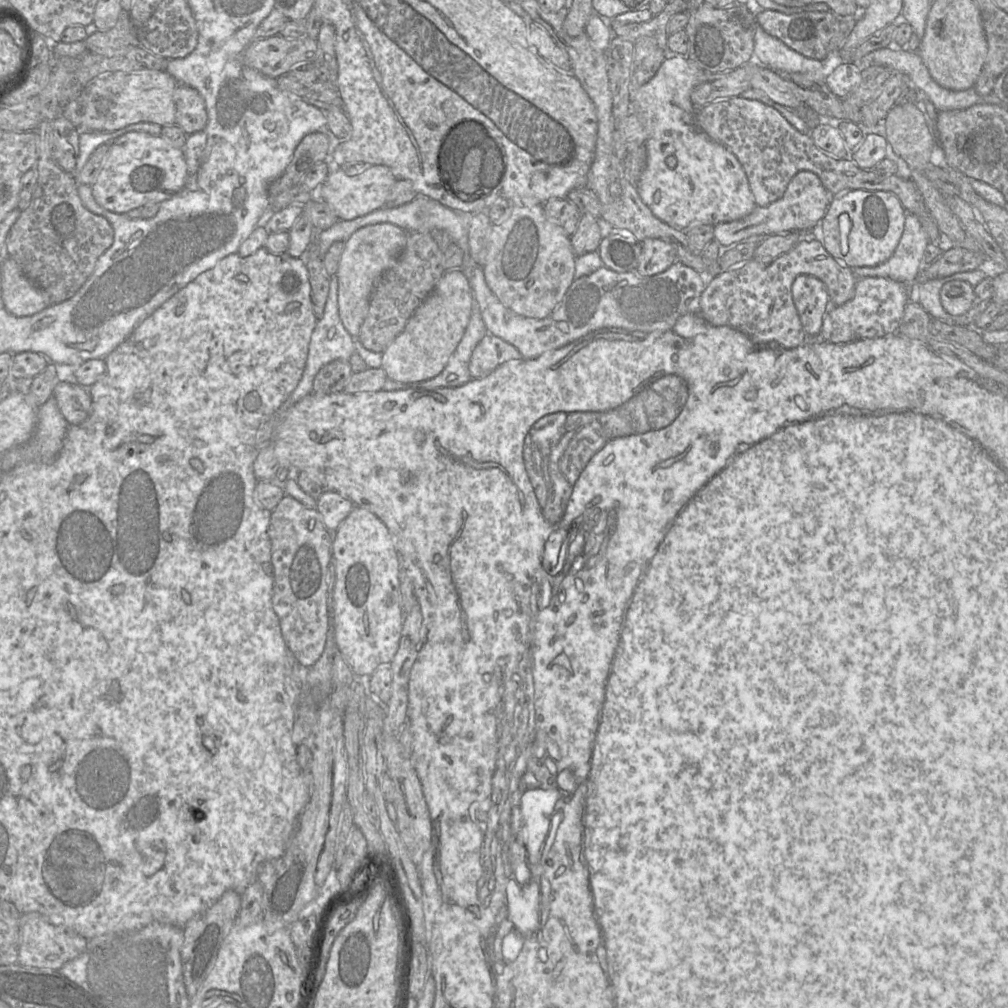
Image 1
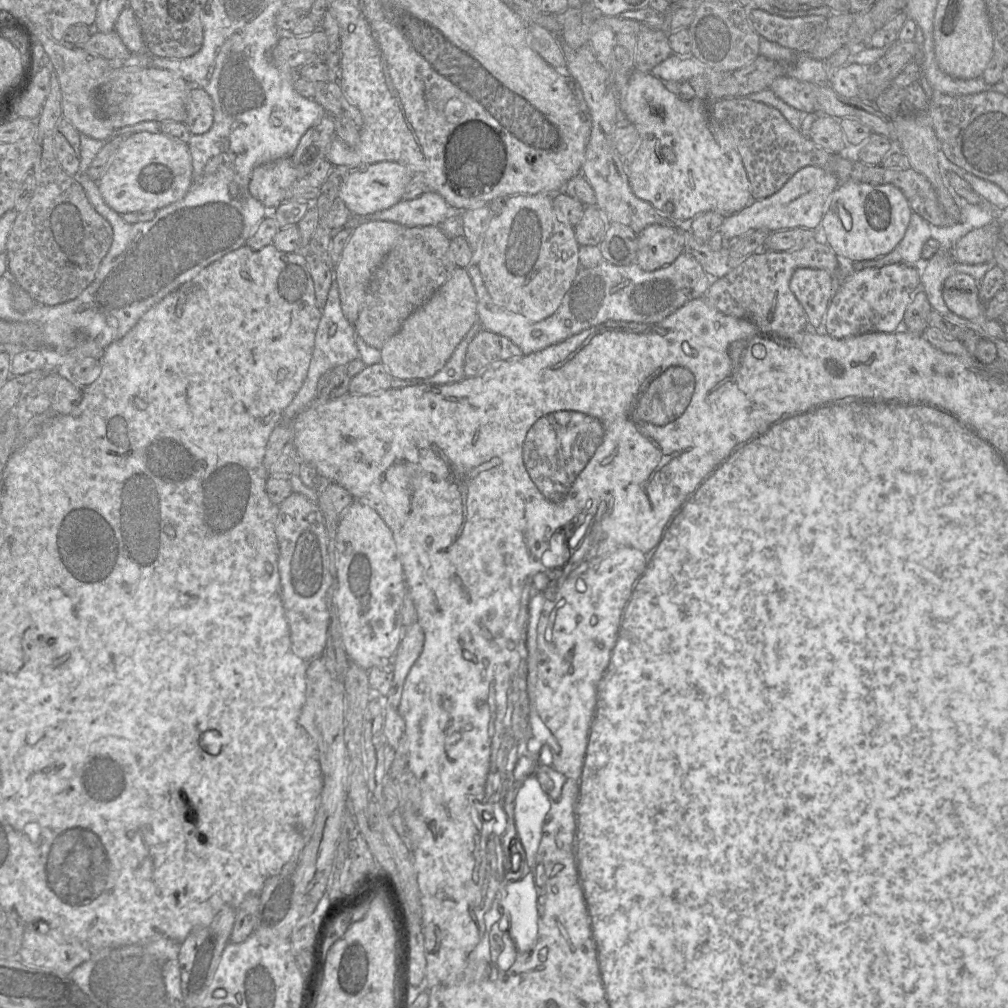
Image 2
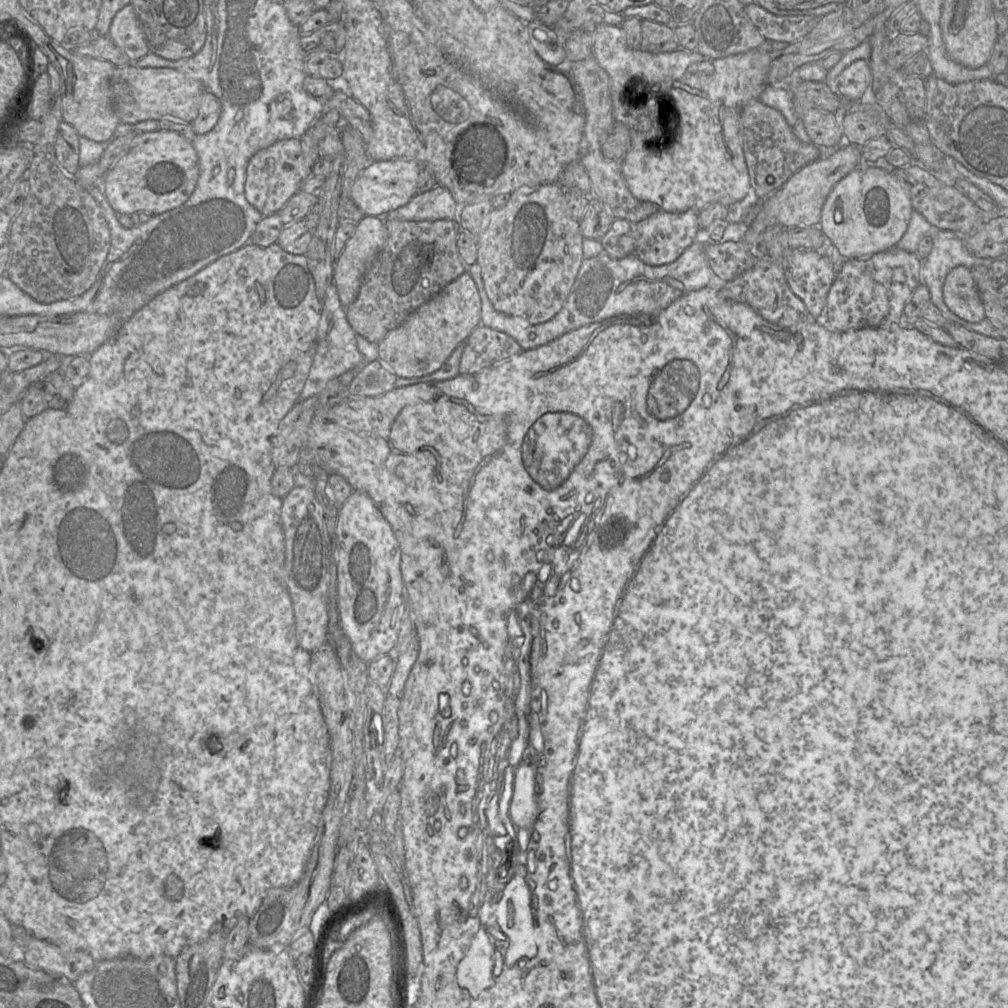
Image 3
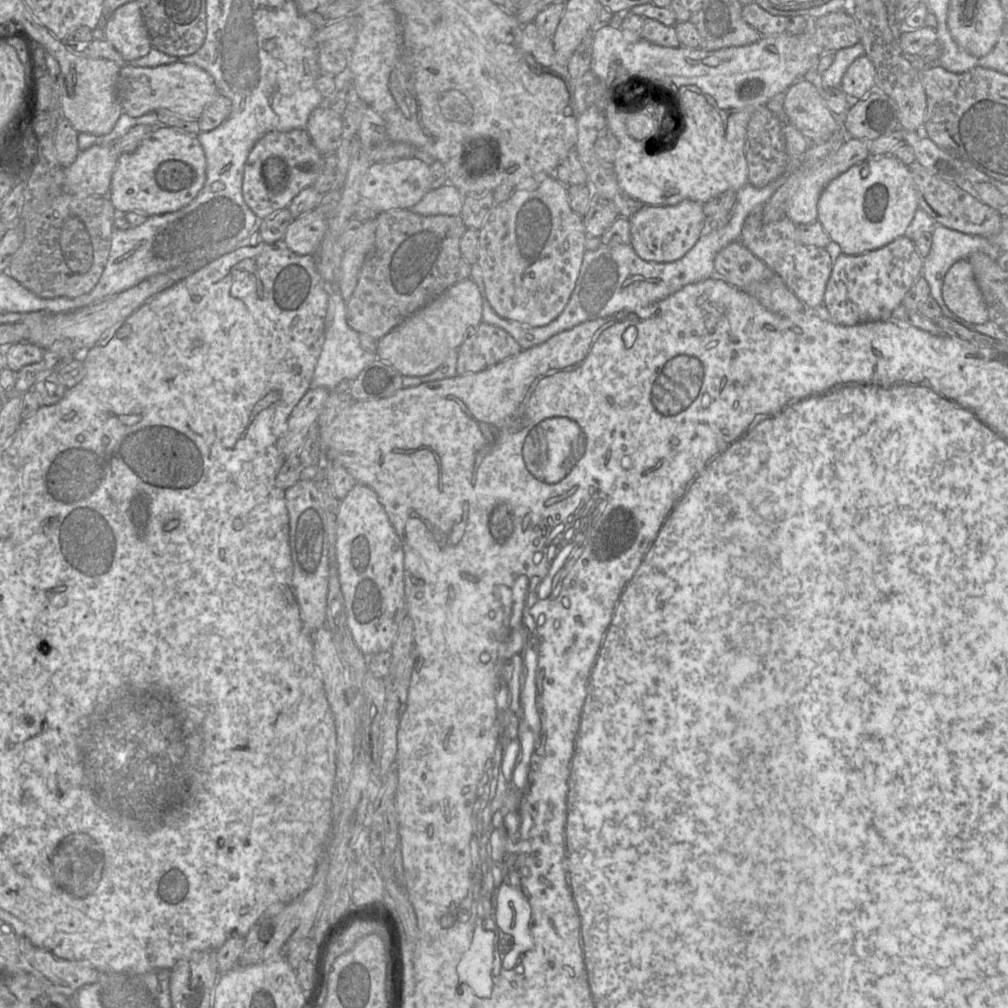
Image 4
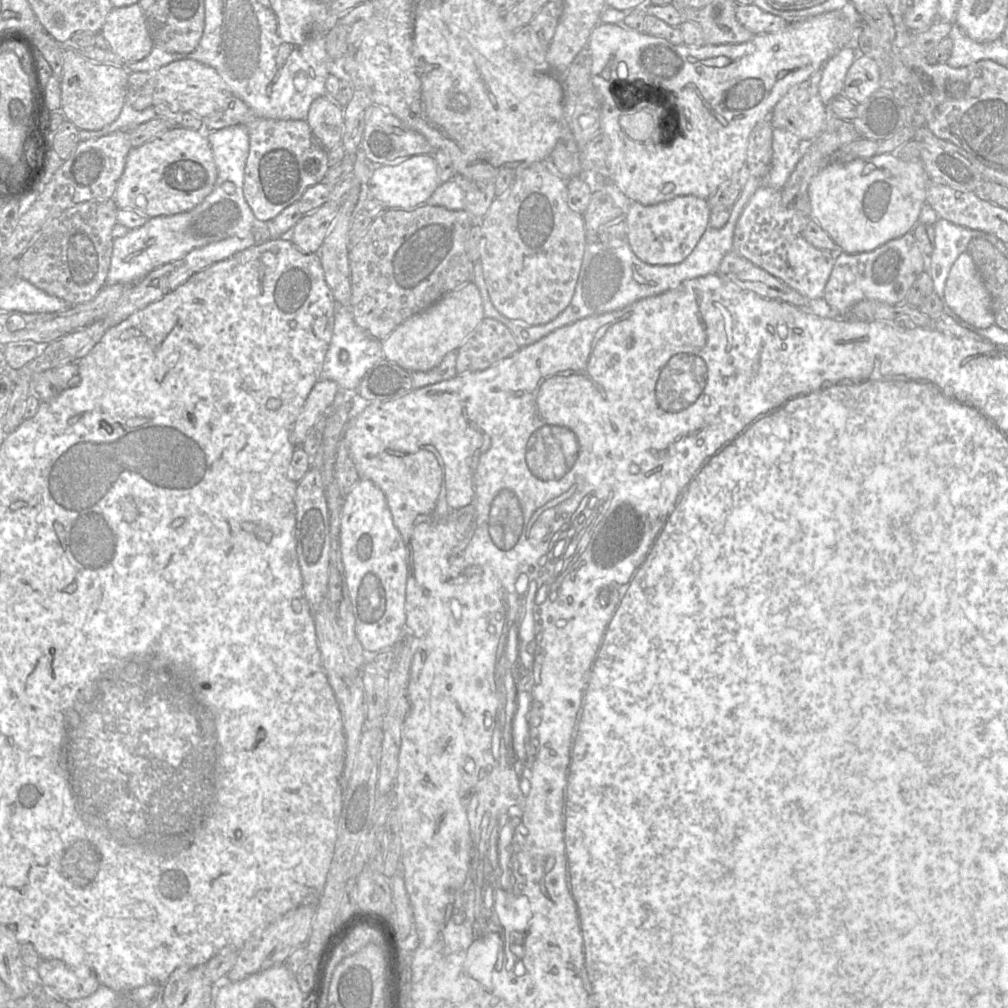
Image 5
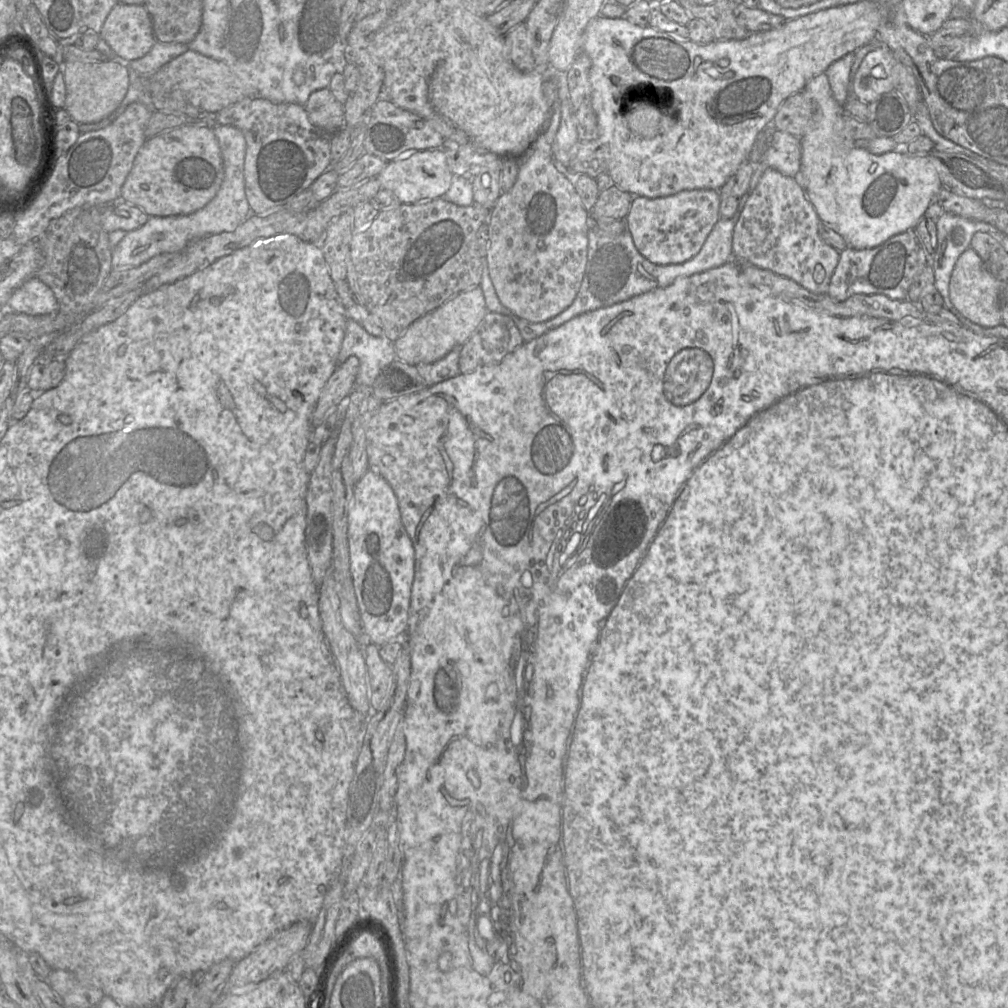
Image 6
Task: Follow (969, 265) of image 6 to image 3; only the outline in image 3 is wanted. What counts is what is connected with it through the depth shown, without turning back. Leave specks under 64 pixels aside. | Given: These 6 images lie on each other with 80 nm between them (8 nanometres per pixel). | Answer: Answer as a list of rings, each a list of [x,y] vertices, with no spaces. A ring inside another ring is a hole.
[[[957,266],[948,273],[943,300],[951,312],[965,321],[979,323],[986,319],[976,283],[967,267]]]

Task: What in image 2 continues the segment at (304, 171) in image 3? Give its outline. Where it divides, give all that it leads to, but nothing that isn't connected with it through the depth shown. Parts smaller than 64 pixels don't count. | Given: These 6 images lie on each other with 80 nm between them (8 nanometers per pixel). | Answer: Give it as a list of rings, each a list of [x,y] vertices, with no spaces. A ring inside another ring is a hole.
[[[291,156],[257,166],[251,173],[250,194],[269,211],[286,201],[297,173]]]

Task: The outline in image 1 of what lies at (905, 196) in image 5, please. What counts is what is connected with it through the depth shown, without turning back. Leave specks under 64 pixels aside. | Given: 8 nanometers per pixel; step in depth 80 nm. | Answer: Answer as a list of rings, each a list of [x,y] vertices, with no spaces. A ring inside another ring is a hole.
[[[856,189],[832,196],[820,221],[825,249],[849,268],[873,267],[895,252],[905,227],[906,210],[892,192]]]

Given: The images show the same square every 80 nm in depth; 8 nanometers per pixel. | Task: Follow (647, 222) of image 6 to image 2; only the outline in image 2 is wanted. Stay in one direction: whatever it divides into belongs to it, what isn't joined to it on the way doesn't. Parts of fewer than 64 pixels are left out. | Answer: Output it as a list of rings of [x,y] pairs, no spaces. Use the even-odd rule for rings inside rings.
[[[652,224],[638,234],[636,263],[645,271],[672,264],[684,252],[685,231],[672,225]]]

